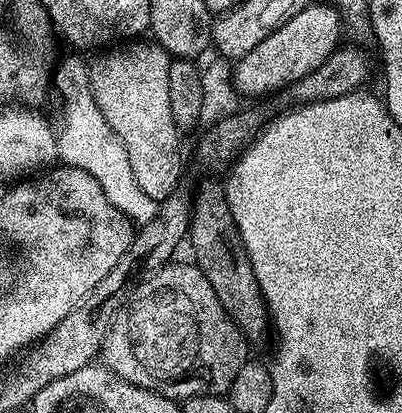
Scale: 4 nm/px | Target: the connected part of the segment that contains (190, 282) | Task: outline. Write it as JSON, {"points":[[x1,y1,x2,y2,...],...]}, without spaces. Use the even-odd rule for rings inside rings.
{"points":[[178,260,159,264,155,273,148,274,146,278,143,276,129,290,128,296,109,322,100,346,100,361,128,383,150,389,163,397,216,397,229,390,236,371,242,366,244,338,224,311,220,299,216,299,212,283,204,279,198,266,193,263,185,265]]}

